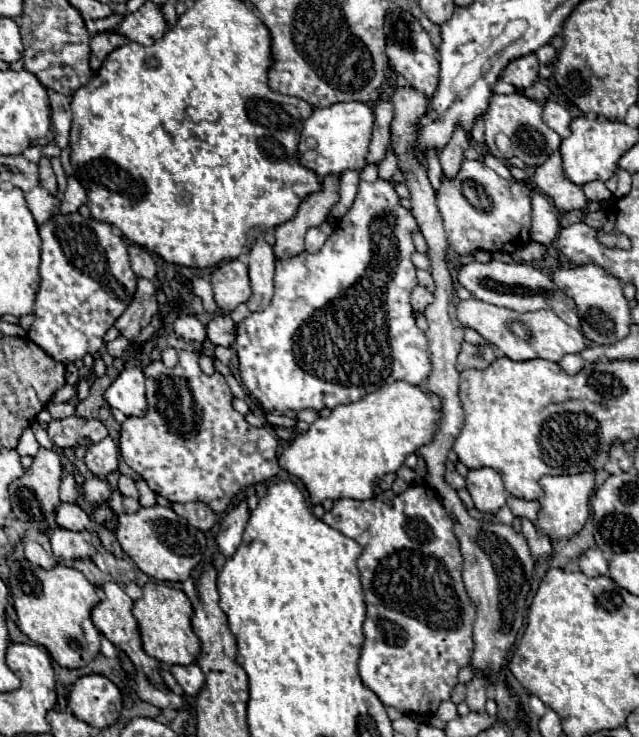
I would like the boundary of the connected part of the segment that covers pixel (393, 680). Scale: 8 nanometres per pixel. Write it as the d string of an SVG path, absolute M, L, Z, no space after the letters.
M415 484L391 502L377 498L337 500L333 510L323 516L323 522L363 546L363 554L357 562L367 604L367 620L363 624L365 644L359 658L363 684L377 694L383 706L393 706L409 716L433 716L437 706L451 698L451 690L459 684L457 674L461 668L469 666L475 646L475 604L463 588L463 556L459 540L453 534L453 520L439 504L431 486Z

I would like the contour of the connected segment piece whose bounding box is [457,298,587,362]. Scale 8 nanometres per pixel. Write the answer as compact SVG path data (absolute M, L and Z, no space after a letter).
M469 298L457 304L457 318L463 328L477 330L487 342L495 344L511 360L543 358L549 362L559 362L565 354L579 354L587 348L583 334L565 324L553 310L535 310L519 314L509 308L499 308L477 298Z

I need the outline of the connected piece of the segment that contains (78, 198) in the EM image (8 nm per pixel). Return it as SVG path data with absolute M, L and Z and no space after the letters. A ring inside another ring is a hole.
M69 176L67 178L67 190L65 190L65 198L61 202L61 212L63 214L71 214L75 212L81 204L87 202L87 192L83 188L83 184L77 180L77 176Z

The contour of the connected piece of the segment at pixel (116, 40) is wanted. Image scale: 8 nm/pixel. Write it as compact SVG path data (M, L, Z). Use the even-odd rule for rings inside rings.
M99 32L95 34L95 38L91 40L91 58L89 58L89 64L91 64L91 70L97 72L103 64L103 60L119 46L127 44L129 40L121 34L115 34L115 32Z

